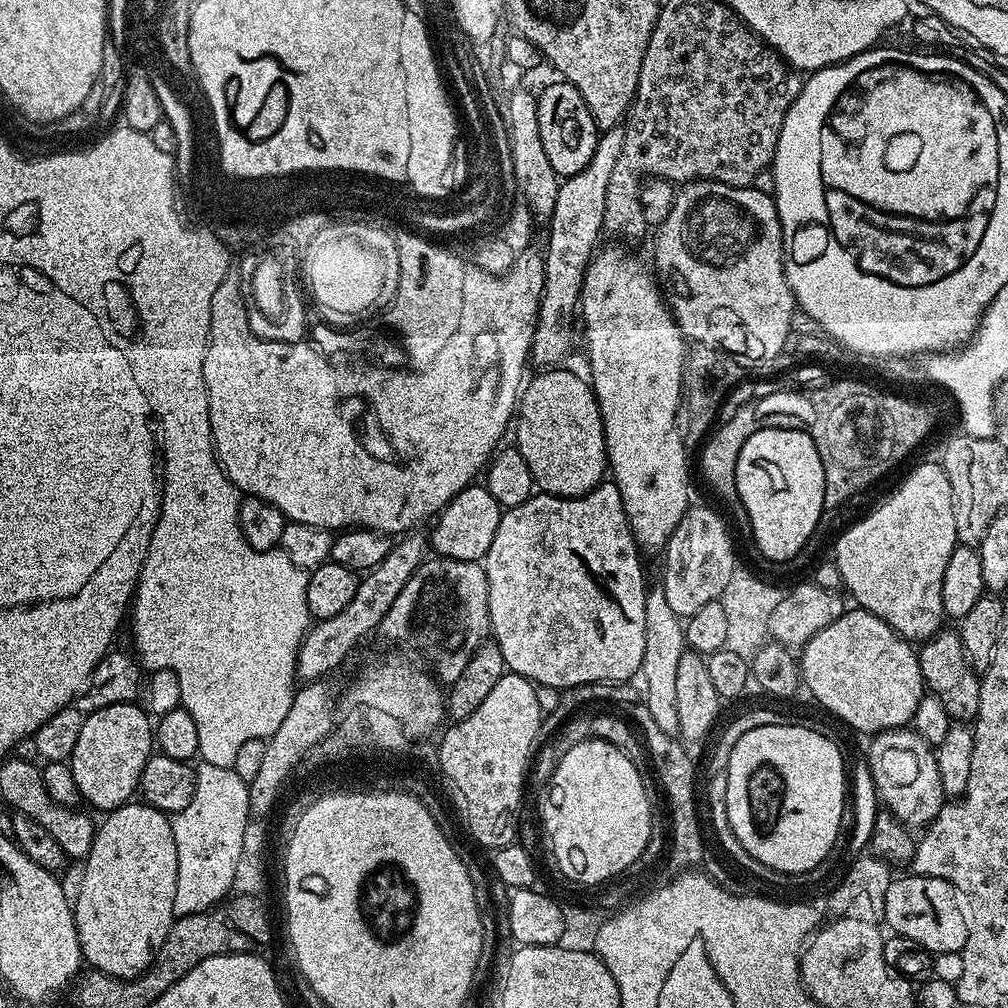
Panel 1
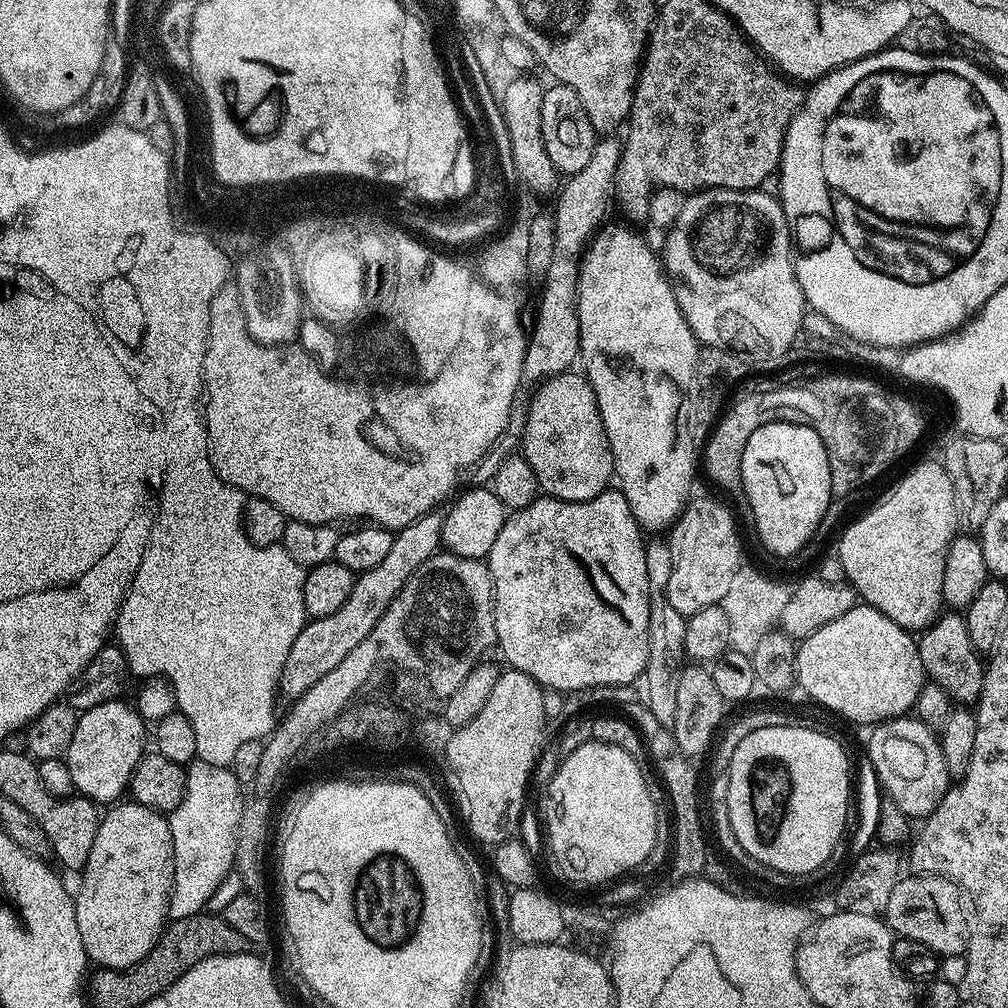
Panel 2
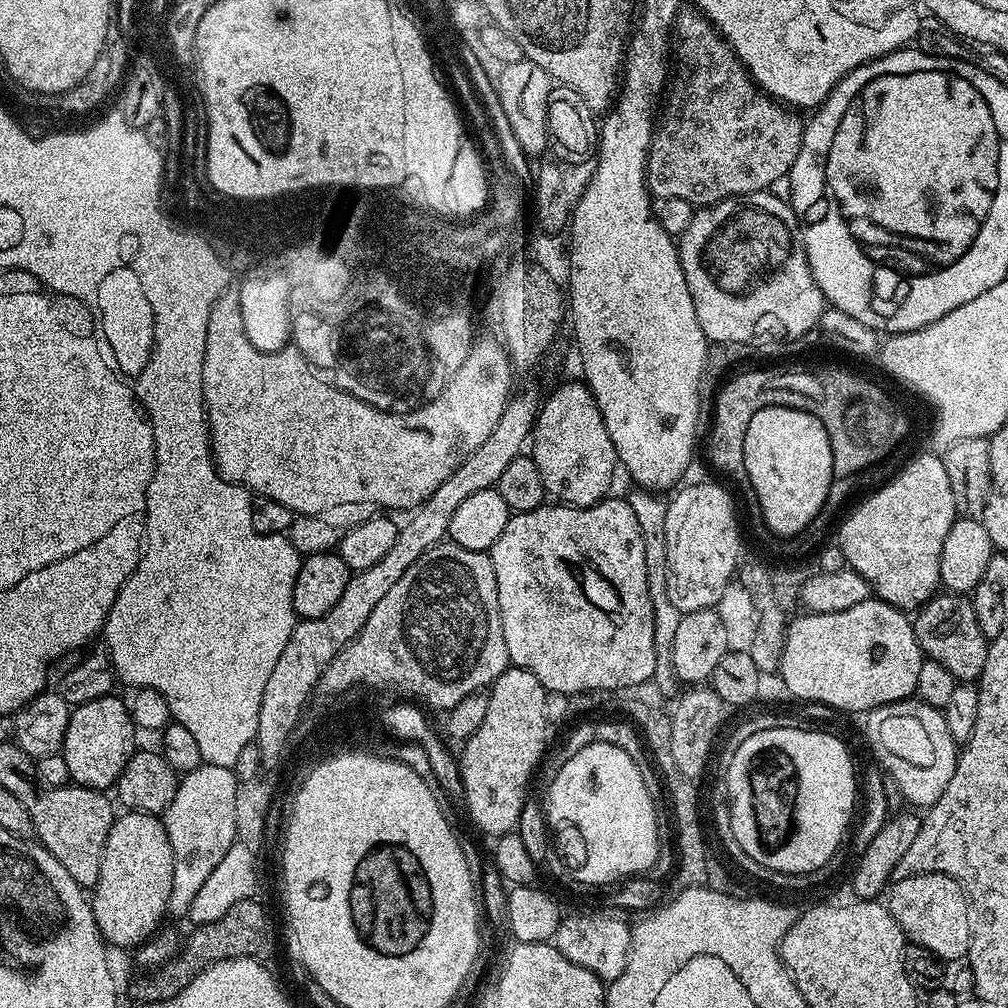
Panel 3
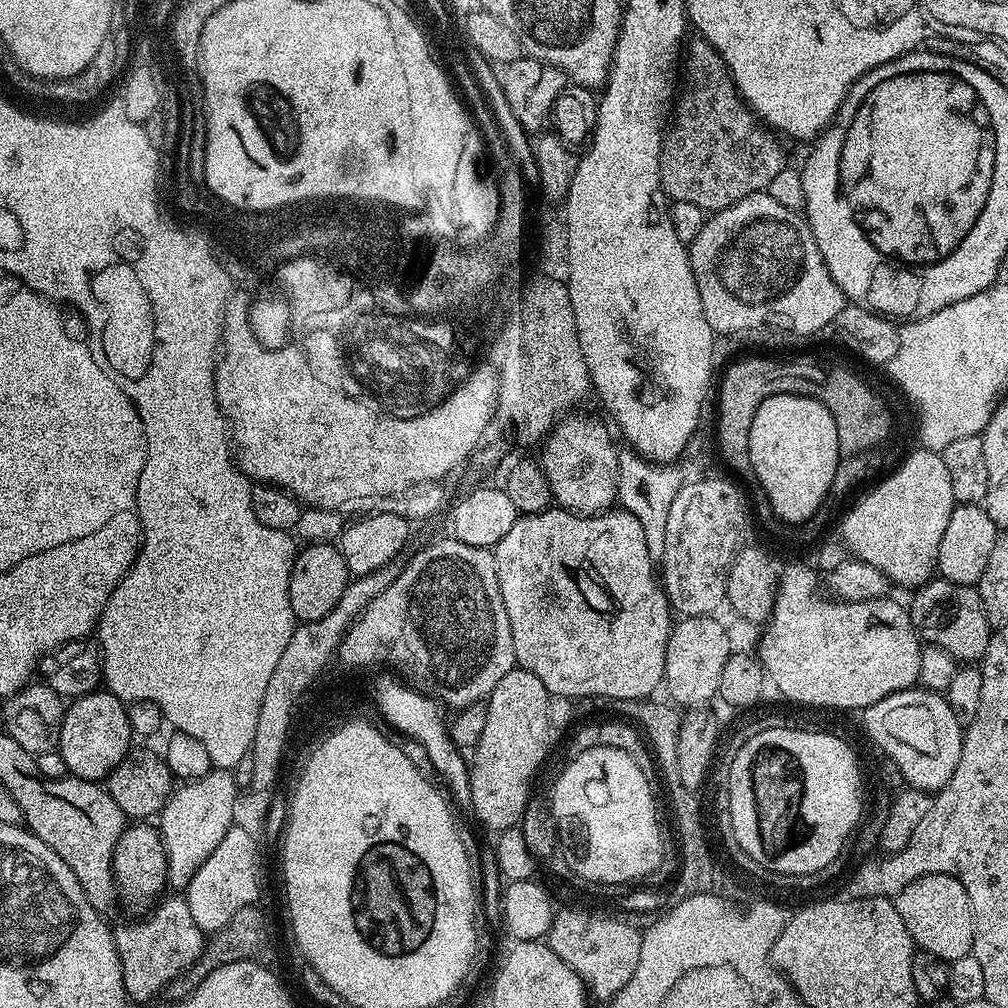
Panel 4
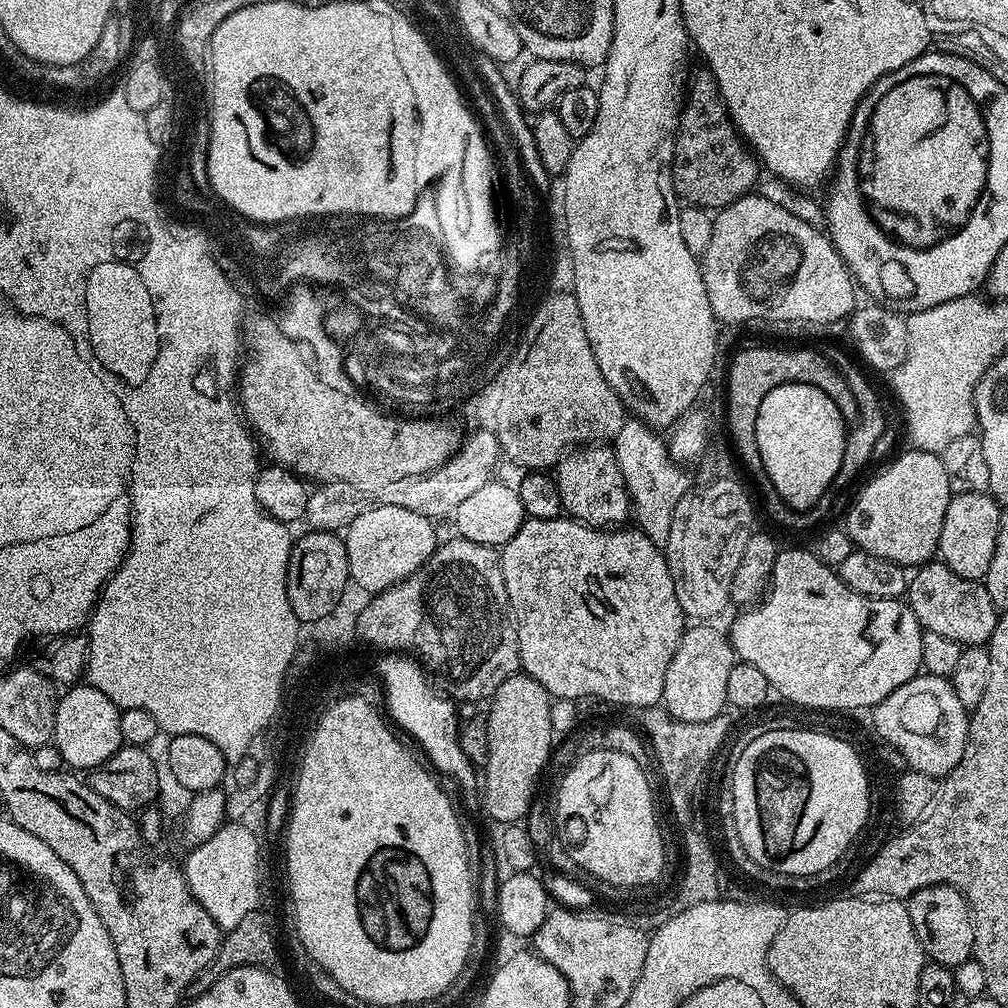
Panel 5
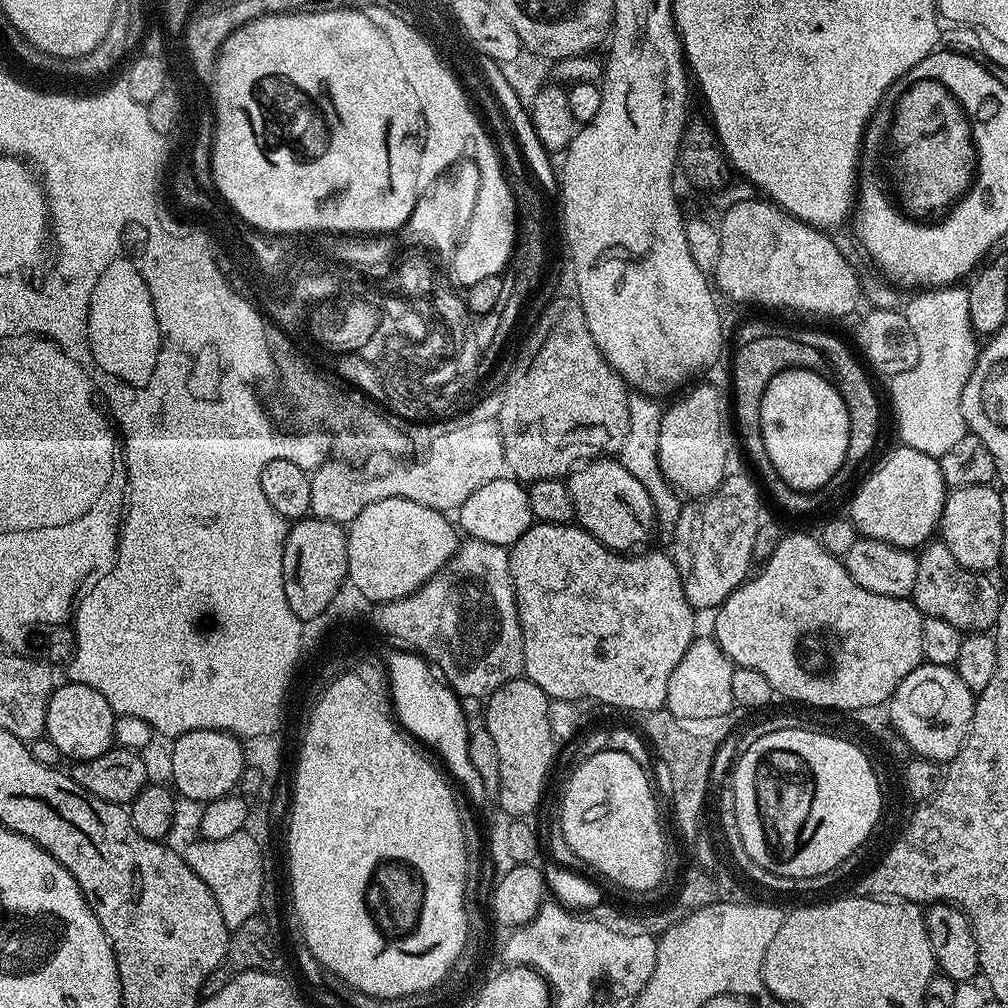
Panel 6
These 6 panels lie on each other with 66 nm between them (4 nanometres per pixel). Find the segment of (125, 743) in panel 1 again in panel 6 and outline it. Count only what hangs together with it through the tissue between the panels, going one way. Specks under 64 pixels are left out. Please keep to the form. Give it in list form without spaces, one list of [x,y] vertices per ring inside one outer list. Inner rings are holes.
[[[64,682],[64,685],[53,687],[52,697],[46,708],[46,738],[58,746],[61,757],[69,761],[79,762],[98,758],[98,754],[106,754],[114,746],[117,714],[110,710],[110,702],[98,694],[98,690],[90,690],[85,684]]]

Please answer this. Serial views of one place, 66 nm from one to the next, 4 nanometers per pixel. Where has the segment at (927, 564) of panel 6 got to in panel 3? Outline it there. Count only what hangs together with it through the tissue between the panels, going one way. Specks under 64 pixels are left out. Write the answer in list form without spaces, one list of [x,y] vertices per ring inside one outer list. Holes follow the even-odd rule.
[[[945,591],[933,596],[915,613],[914,627],[920,651],[927,659],[942,662],[958,682],[979,681],[986,666],[990,641],[982,634],[974,606],[967,595]]]

